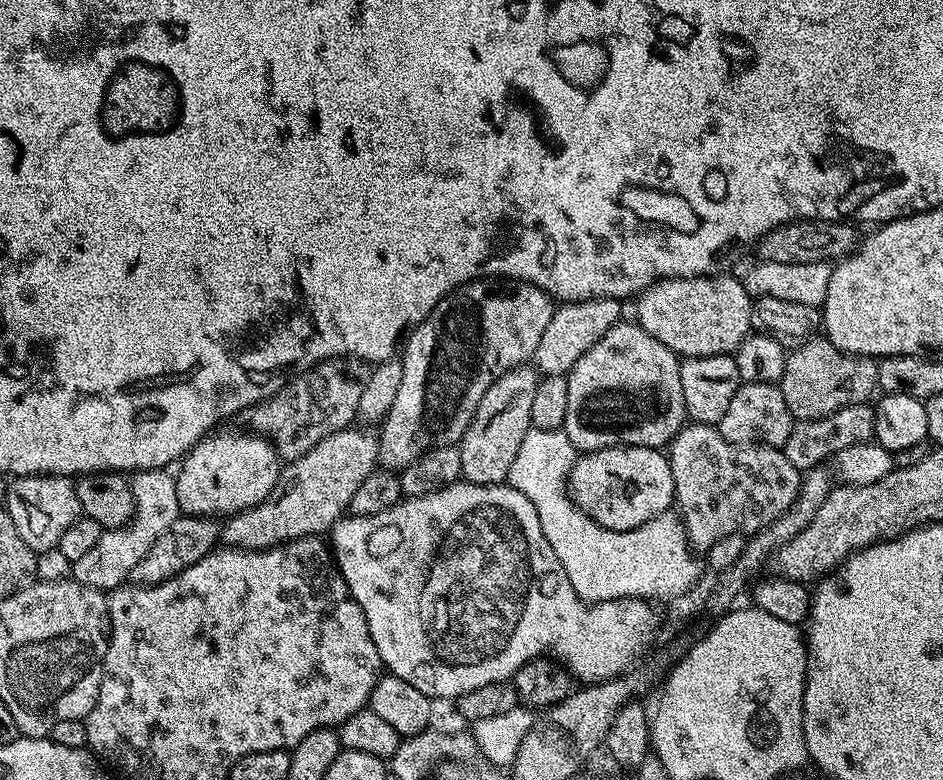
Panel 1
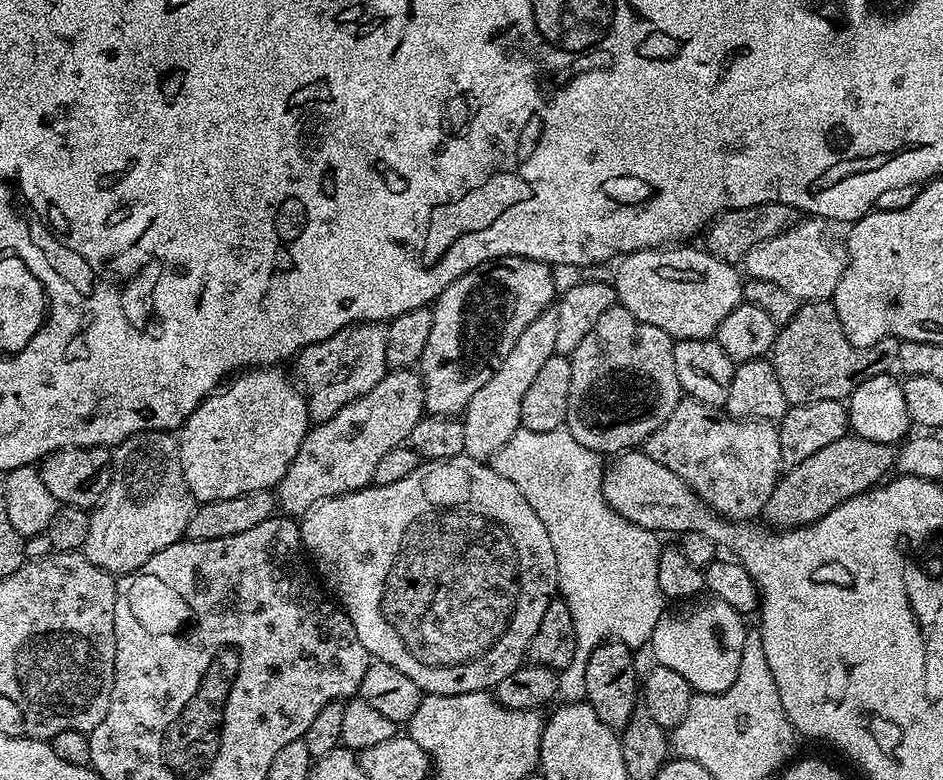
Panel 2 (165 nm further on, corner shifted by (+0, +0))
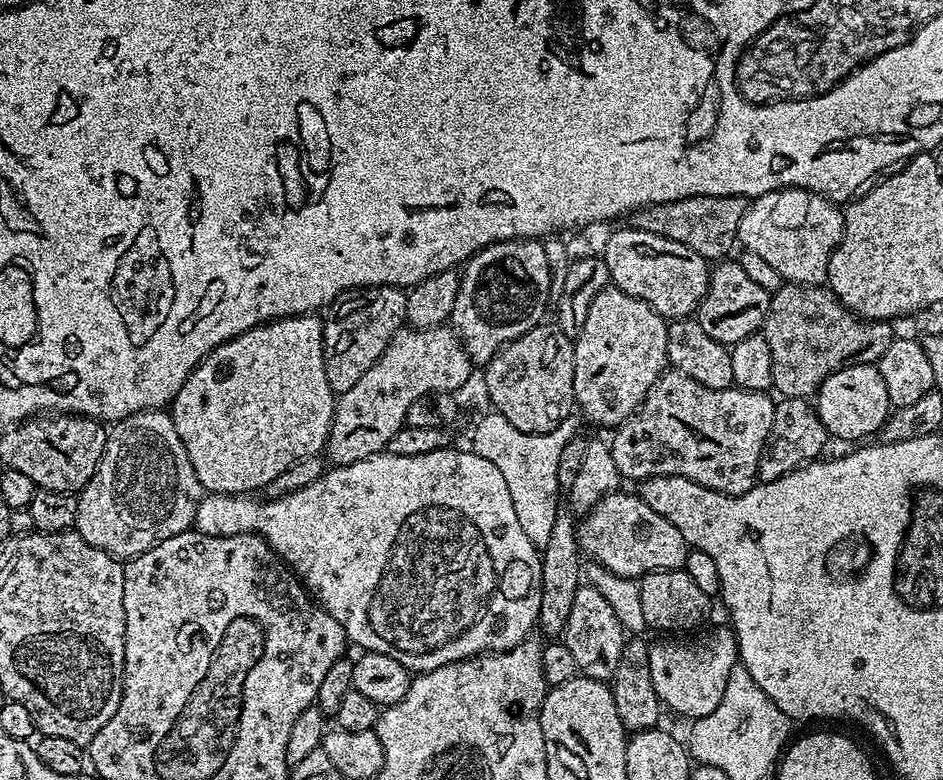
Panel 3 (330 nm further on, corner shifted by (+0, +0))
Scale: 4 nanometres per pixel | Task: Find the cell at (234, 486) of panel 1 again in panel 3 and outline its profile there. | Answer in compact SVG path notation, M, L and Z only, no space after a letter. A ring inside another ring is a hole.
M309 314L258 324L218 345L186 378L172 399L170 415L205 493L252 494L255 488L262 490L274 482L294 462L325 451L336 402L326 382L324 326L319 315Z

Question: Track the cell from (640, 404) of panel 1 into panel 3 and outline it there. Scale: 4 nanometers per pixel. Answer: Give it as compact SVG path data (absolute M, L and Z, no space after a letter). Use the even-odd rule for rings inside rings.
M614 286L603 288L598 294L598 298L594 298L594 303L590 306L590 311L586 314L586 326L582 326L580 335L575 337L574 343L574 394L576 395L576 408L586 419L592 424L601 424L607 430L615 430L629 420L633 414L640 409L641 402L648 397L648 391L656 385L659 376L663 376L669 367L668 355L666 354L666 334L668 333L668 324L665 317L660 316L646 302L642 302L638 298L634 298L630 294L626 294L622 290L618 290Z

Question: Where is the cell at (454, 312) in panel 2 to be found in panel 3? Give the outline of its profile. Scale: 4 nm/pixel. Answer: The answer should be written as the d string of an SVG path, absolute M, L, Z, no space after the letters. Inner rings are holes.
M539 239L503 240L491 244L477 252L471 260L463 265L460 278L458 298L454 302L454 310L450 321L451 327L473 365L486 366L495 358L501 348L505 348L512 340L517 340L531 328L545 319L544 311L549 311L551 294L551 272L546 262L546 248Z

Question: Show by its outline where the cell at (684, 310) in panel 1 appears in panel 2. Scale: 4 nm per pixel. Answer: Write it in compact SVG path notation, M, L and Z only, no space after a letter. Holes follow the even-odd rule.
M692 246L643 248L621 255L614 279L619 307L630 310L638 322L658 326L673 341L715 337L726 314L744 299L744 280L733 265L714 258L703 247L688 247Z

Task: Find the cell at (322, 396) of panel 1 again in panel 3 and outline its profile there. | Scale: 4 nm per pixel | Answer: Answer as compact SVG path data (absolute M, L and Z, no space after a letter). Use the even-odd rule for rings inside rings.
M384 284L380 288L354 288L351 292L340 293L332 301L328 320L326 316L323 321L326 382L330 382L332 393L350 390L350 386L355 386L358 378L382 358L394 334L405 327L407 297L405 289Z

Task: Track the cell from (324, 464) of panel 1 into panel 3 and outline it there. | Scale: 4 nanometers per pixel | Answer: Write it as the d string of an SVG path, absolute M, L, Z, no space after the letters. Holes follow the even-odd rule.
M451 327L401 328L394 334L392 344L386 346L382 358L358 378L355 386L339 393L326 445L327 459L333 465L343 466L381 455L390 438L405 427L408 411L415 400L431 392L459 393L472 371L472 360Z

